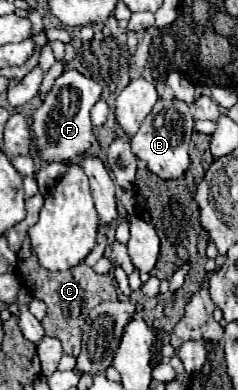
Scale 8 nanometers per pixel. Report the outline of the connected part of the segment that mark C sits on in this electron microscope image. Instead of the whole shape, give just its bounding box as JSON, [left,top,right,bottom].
[17,251,117,355]

